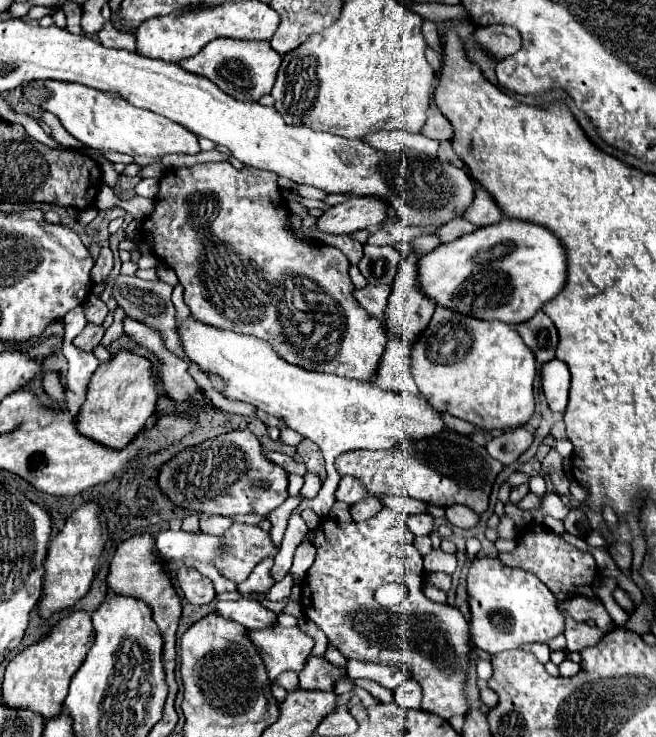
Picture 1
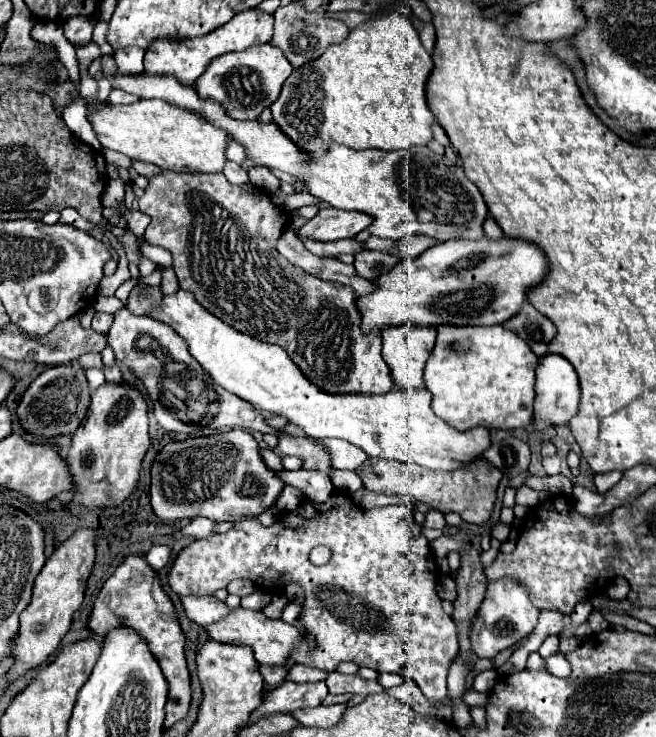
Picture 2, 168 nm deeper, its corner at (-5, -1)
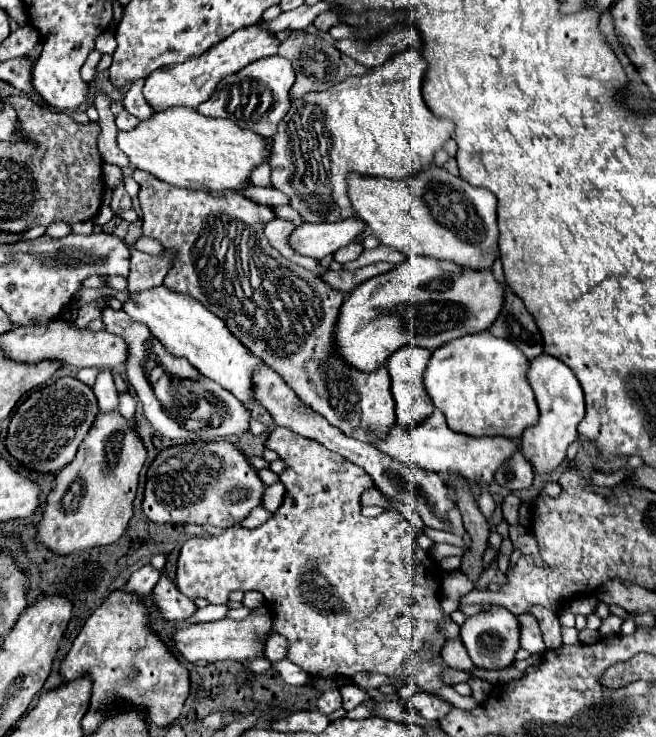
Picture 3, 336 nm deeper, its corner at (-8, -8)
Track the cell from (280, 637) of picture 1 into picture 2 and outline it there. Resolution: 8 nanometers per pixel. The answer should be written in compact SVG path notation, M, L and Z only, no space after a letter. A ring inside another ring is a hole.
M238 607L230 617L224 617L216 625L206 627L208 637L214 637L222 643L232 643L232 645L248 645L254 649L254 657L260 665L280 665L286 667L294 649L298 647L298 641L302 639L300 631L296 625L290 625L282 619L268 619L262 611L250 611Z

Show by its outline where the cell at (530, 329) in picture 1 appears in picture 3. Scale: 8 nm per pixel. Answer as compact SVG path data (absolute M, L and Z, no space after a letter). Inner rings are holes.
M495 260L493 264L493 276L497 278L499 284L503 284L505 288L505 304L497 316L497 320L491 324L489 332L497 338L509 340L511 344L515 344L529 360L533 360L535 356L539 356L543 352L543 340L541 340L541 332L537 330L535 320L529 316L529 312L525 310L525 304L517 298L517 294L511 292L511 288L505 284L505 276L503 276L503 266L499 260Z

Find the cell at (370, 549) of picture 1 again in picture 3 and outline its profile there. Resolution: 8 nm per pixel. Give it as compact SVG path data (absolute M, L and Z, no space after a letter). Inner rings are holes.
M275 428L269 438L265 440L265 448L273 450L279 454L279 458L285 462L285 470L279 476L279 480L285 484L285 498L283 504L273 512L273 516L253 528L253 530L239 530L239 526L235 528L227 528L223 530L223 534L219 536L195 536L189 538L179 554L179 562L177 562L177 588L181 588L181 592L185 596L189 596L191 600L195 598L205 598L209 600L209 604L225 604L227 602L227 594L231 590L257 590L265 596L267 608L273 614L273 626L271 626L271 634L283 634L289 640L289 660L295 662L297 666L301 666L309 676L313 678L329 678L329 676L343 676L343 678L351 678L357 672L367 672L367 674L385 674L391 678L397 676L411 676L413 682L417 686L421 686L423 690L435 690L439 686L443 686L441 682L441 670L447 668L447 664L443 662L441 656L435 656L431 660L421 660L417 664L409 664L407 658L415 652L419 652L423 648L423 644L427 640L431 640L437 632L441 632L445 636L445 640L451 638L459 638L459 626L455 622L441 622L441 606L439 606L439 596L437 592L441 590L441 568L439 564L435 564L431 560L431 556L425 550L413 550L411 548L411 538L417 534L417 530L409 524L409 520L405 520L396 510L385 510L382 514L368 518L361 514L361 494L365 490L373 488L374 482L359 466L353 466L349 460L345 460L341 454L333 454L329 452L325 446L317 444L315 440L309 440L301 434L295 434L287 428Z

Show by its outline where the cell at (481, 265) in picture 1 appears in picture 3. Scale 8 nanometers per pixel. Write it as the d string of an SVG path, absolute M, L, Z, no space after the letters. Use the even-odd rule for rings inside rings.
M427 256L407 258L393 270L359 284L341 306L333 334L337 356L361 372L375 372L401 346L435 350L465 334L489 330L503 304L503 288L491 270L477 272L429 260Z

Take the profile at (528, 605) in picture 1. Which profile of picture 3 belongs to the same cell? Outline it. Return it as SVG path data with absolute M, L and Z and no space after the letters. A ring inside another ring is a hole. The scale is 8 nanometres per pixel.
M491 606L489 610L467 618L461 626L461 640L477 668L495 670L507 668L515 660L515 652L519 650L519 624L517 618L503 606Z

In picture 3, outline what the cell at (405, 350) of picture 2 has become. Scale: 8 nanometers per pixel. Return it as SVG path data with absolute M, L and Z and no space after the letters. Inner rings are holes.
M399 348L395 352L393 358L387 360L387 370L389 370L389 376L391 376L391 392L393 392L393 398L395 398L395 412L397 412L397 424L401 428L415 428L417 424L421 424L429 412L435 410L431 398L427 396L425 388L423 388L423 372L425 372L425 366L429 362L429 356L431 352L425 350L425 348Z

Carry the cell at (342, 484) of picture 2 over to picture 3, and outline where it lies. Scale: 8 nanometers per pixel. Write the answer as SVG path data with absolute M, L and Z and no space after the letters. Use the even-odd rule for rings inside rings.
M377 488L365 492L363 498L361 498L361 504L365 504L365 506L381 506L386 510L395 510L385 498L383 498L383 494L381 494Z

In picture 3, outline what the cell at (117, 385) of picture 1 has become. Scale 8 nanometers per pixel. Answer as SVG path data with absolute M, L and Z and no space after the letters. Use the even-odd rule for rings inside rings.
M119 412L99 414L73 464L57 474L43 516L37 522L35 542L57 556L117 542L133 516L135 490L145 458L147 452L137 430Z

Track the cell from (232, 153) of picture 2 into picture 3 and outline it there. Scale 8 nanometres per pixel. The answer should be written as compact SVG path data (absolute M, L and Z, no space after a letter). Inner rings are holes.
M263 164L261 168L255 168L251 182L255 186L269 186L271 184L271 172L269 172L269 164Z

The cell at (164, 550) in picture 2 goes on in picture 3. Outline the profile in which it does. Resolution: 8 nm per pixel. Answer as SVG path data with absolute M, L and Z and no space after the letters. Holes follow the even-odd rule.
M149 564L143 566L143 568L139 568L139 570L133 572L133 576L127 580L125 592L133 594L137 600L147 600L149 594L151 594L151 590L153 590L153 586L157 584L157 576L159 576L159 574L161 574L161 572L157 572L157 570L151 568Z

